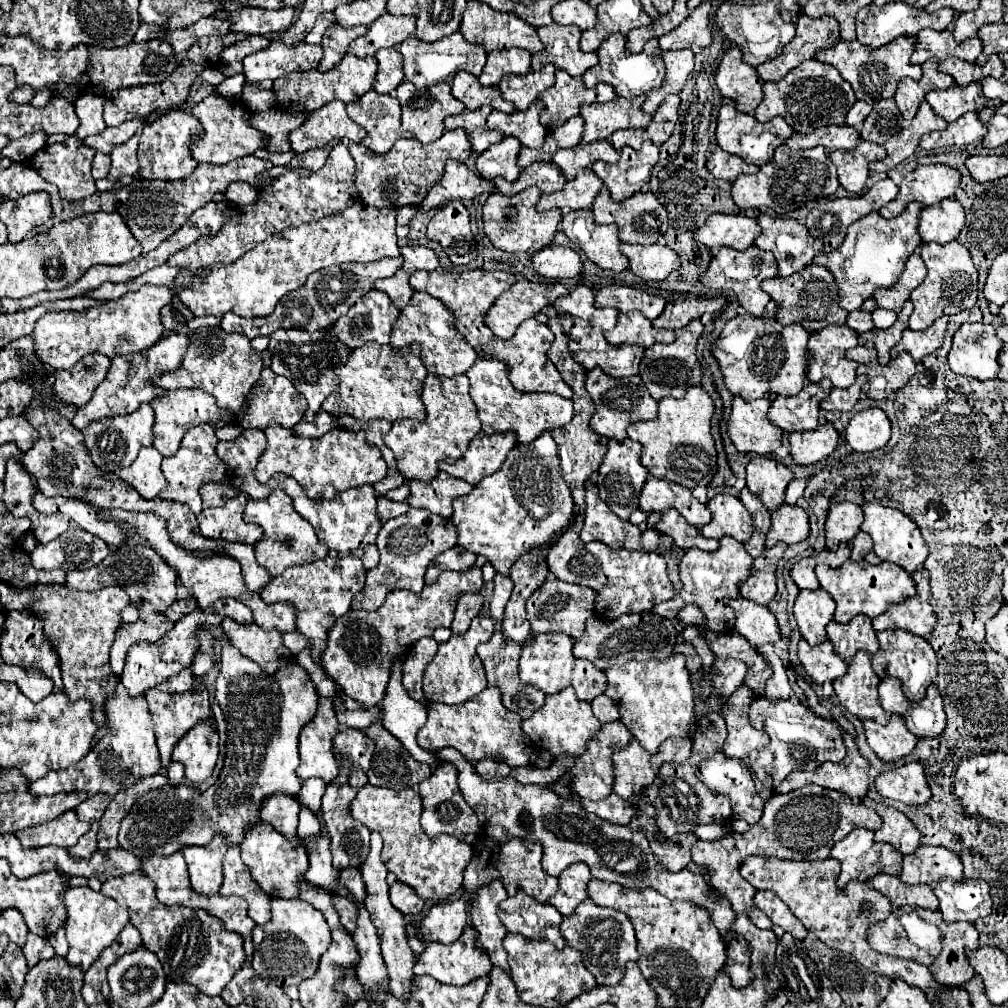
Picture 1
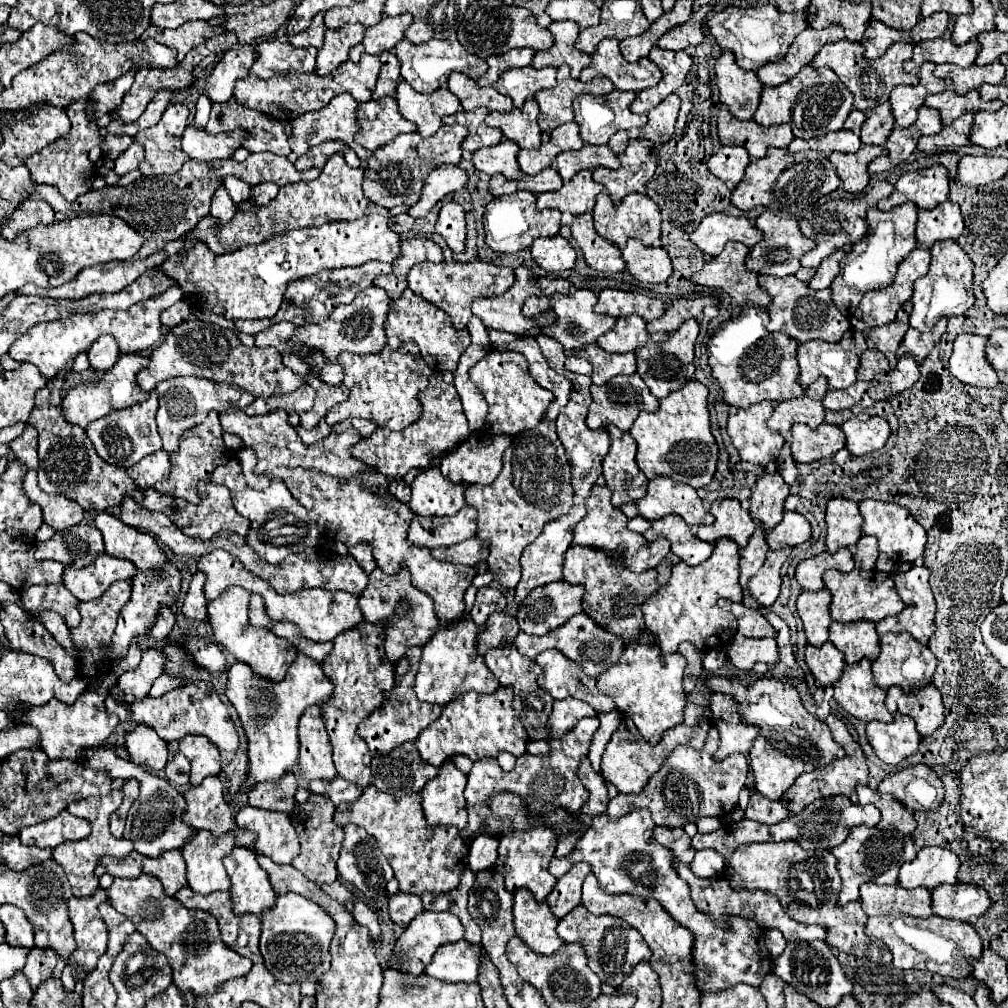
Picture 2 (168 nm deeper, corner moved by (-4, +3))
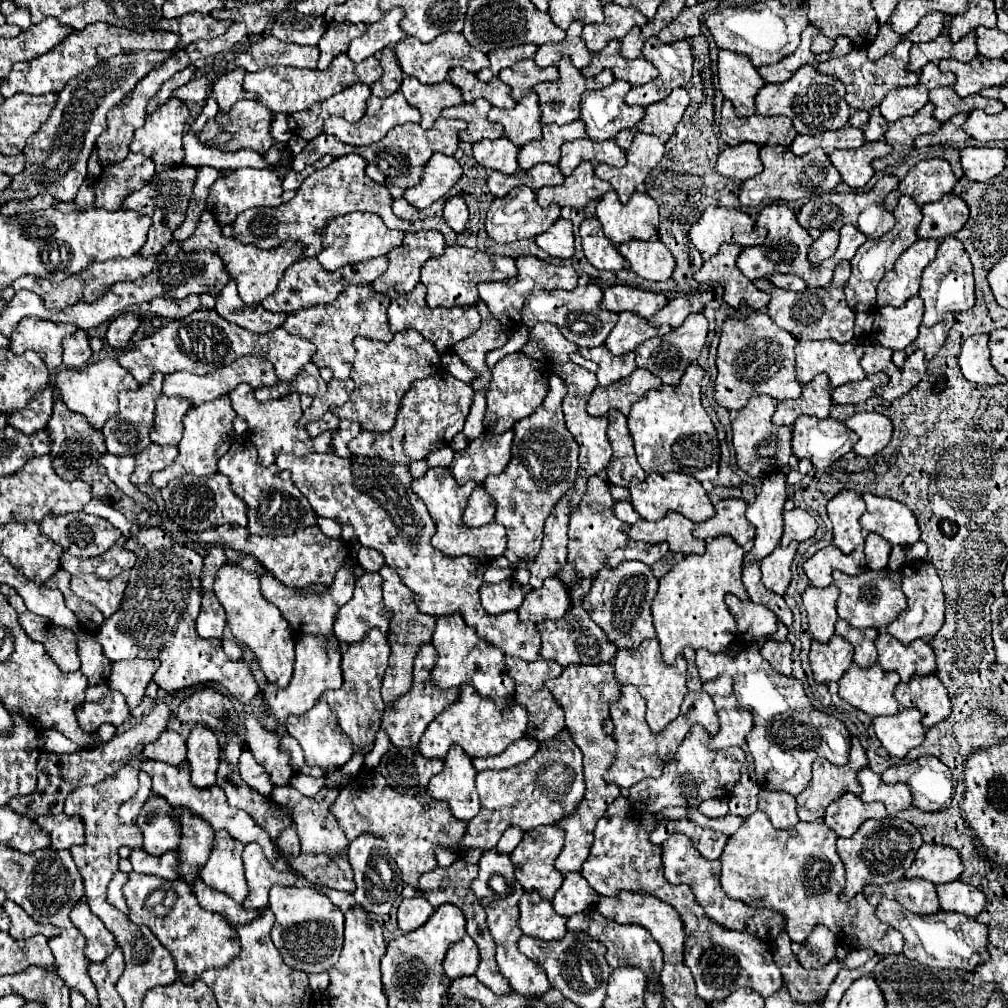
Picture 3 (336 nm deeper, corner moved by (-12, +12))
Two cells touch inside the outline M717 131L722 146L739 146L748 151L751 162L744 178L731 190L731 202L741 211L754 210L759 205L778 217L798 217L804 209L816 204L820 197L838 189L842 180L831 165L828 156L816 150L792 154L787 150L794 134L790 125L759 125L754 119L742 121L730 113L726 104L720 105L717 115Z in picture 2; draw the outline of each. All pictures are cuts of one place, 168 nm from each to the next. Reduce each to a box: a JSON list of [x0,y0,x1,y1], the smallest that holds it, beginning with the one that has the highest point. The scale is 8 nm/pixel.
[[717,104,794,160],[731,147,842,217]]

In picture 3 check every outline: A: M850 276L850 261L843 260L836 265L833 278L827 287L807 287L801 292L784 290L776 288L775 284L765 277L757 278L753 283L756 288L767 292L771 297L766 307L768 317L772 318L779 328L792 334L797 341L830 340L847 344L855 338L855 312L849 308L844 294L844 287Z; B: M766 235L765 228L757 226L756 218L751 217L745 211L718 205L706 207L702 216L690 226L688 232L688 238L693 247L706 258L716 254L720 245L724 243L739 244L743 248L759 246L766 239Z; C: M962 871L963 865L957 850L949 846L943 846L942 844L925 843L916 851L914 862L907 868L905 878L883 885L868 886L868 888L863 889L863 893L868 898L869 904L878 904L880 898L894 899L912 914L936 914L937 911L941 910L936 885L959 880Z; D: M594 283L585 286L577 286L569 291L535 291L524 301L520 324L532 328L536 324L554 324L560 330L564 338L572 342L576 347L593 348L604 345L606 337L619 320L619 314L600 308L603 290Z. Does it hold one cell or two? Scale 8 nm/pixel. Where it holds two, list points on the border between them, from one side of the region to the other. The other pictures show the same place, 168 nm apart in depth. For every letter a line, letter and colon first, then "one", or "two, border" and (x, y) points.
A: one
B: one
C: two, border (905, 877), (908, 879), (914, 877), (927, 879), (935, 885)
D: one

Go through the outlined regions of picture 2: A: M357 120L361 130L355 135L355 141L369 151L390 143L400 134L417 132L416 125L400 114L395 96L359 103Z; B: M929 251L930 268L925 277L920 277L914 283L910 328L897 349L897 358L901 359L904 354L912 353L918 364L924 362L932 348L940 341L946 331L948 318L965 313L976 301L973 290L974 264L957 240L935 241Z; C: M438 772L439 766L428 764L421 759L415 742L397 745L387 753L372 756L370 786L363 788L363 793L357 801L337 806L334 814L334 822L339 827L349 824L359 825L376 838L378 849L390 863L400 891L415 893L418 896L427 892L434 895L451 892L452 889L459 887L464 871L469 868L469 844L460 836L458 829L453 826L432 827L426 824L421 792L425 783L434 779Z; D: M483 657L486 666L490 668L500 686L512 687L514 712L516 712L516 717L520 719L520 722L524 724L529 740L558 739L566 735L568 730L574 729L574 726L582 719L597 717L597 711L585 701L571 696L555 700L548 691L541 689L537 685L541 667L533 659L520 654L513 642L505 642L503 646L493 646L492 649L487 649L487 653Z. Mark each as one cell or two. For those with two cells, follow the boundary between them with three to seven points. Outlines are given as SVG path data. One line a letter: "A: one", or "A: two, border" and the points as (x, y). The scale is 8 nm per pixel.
A: one
B: two, border (947, 318), (941, 318), (926, 331), (920, 331), (913, 327), (910, 328)
C: two, border (370, 784), (397, 797), (409, 792), (420, 794)
D: two, border (554, 699), (545, 725), (549, 737)

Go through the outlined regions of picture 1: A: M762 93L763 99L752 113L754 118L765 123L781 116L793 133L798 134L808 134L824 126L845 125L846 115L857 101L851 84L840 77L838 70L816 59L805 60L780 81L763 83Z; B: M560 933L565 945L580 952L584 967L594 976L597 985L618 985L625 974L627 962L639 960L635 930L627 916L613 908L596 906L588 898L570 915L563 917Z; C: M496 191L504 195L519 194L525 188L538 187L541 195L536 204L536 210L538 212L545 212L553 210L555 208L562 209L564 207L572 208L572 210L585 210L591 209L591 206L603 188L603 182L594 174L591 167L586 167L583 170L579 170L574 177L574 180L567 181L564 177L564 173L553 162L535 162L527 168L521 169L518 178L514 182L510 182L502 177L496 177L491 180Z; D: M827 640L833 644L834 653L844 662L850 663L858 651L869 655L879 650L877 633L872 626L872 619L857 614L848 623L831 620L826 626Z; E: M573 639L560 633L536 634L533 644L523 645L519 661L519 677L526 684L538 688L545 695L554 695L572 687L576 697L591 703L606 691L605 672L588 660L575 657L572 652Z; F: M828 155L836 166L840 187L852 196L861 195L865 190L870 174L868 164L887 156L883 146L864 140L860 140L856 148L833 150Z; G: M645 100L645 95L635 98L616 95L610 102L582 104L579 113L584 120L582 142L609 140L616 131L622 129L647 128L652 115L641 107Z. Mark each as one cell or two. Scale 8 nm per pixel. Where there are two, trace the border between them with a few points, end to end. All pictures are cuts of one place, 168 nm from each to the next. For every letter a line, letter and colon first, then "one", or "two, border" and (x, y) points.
A: one
B: one
C: two, border (567, 181), (556, 191), (541, 193)
D: one
E: one
F: one
G: one

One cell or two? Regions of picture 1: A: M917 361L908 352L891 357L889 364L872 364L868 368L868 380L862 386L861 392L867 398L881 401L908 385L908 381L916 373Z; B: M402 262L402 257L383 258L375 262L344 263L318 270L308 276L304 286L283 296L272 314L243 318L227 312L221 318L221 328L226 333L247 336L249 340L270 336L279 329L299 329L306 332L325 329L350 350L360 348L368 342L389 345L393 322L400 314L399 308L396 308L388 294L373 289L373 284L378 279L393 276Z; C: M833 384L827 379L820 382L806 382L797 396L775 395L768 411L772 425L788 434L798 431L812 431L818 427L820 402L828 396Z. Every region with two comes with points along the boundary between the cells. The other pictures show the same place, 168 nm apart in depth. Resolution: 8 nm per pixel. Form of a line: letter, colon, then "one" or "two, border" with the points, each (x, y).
A: one
B: two, border (372, 289), (367, 291), (344, 315), (333, 321), (325, 329)
C: one

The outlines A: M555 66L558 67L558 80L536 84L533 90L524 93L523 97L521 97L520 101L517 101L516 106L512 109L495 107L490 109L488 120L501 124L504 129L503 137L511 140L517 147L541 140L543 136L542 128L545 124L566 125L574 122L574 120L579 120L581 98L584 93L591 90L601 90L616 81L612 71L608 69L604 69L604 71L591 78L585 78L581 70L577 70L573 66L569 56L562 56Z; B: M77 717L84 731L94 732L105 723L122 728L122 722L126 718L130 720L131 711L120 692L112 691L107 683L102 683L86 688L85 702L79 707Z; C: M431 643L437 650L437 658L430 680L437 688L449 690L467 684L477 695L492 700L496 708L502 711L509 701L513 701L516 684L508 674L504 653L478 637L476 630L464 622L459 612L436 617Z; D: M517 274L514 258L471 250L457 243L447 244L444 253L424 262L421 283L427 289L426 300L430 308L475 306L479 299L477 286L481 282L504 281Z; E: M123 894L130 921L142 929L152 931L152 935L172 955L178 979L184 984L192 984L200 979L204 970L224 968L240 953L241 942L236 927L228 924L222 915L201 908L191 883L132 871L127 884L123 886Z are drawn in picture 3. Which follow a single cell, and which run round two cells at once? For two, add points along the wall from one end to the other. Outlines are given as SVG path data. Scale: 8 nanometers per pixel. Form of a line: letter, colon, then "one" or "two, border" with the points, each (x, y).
A: two, border (533, 90), (537, 96), (540, 113), (539, 120), (542, 125)
B: one
C: one
D: one
E: one

